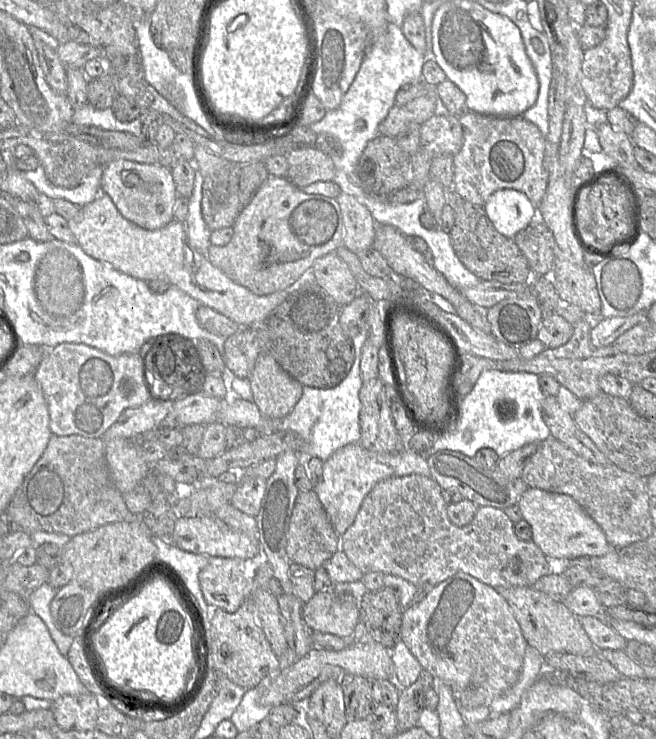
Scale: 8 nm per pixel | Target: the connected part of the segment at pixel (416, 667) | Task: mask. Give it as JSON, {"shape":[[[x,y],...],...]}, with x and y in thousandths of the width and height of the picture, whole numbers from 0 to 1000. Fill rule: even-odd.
{"shape":[[[607,865],[593,878],[601,901],[596,920],[610,931],[619,931],[637,919],[645,903],[613,866]]]}

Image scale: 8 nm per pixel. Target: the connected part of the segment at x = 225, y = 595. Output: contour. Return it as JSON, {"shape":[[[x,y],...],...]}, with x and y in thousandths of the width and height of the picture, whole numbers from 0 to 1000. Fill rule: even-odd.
{"shape":[[[399,748],[386,756],[319,754],[317,763],[303,775],[309,808],[323,824],[355,829],[387,800],[387,781]]]}

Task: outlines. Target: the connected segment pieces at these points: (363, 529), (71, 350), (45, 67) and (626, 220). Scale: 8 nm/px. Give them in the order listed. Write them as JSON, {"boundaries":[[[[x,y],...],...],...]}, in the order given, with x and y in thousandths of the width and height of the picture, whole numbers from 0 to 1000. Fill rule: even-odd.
{"boundaries":[[[[627,641],[582,650],[558,670],[540,706],[518,725],[518,742],[555,777],[598,777],[634,793],[663,793],[703,773],[750,794],[811,794],[825,781],[841,774],[845,765],[855,767],[855,762],[837,756],[813,732],[787,725],[785,708],[768,689],[730,686],[721,704],[700,713],[686,705],[680,686],[674,660],[657,645]]],[[[93,464],[70,472],[50,507],[70,540],[81,589],[154,593],[191,553],[232,540],[212,478],[171,482],[131,465]]],[[[50,53],[58,69],[61,89],[75,116],[87,126],[102,127],[101,91],[91,83],[85,66],[78,65],[64,54]]],[[[925,237],[902,254],[893,254],[886,264],[895,264],[904,291],[904,309],[910,322],[933,332],[956,322],[966,302],[966,268],[959,254],[939,238]]]]}

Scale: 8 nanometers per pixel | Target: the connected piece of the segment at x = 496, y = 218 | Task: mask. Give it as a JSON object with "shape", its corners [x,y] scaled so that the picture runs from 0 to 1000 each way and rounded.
{"shape":[[[785,256],[756,258],[736,283],[755,310],[777,323],[820,292],[820,281],[797,260]]]}

